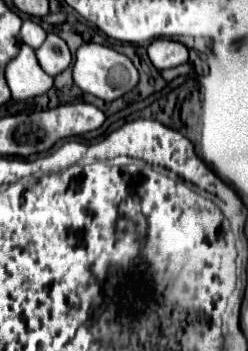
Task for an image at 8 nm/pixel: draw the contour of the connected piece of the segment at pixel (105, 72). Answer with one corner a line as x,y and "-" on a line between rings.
84,43
76,51
76,61
72,67
72,79
84,93
90,93
90,95
100,97
104,101
114,101
118,97
122,97
124,93
128,93
130,89
134,89
134,85
138,83
138,71
126,55
114,51
106,45

